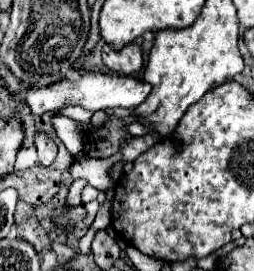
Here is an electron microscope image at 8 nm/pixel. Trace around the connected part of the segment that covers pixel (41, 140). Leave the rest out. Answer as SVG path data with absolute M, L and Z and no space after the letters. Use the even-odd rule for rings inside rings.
M37 134L35 136L35 146L37 146L37 152L39 152L39 162L43 166L49 166L55 162L55 156L57 156L57 146L51 138L47 138L45 134Z

